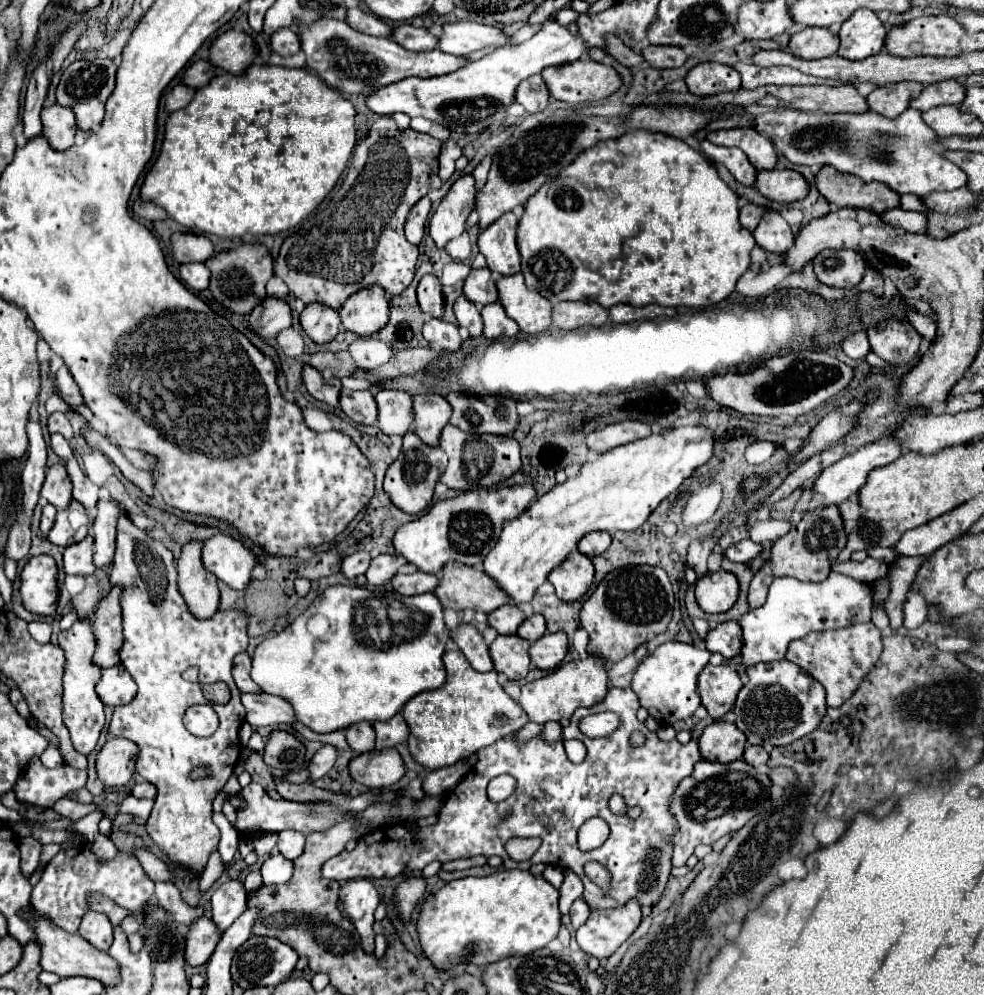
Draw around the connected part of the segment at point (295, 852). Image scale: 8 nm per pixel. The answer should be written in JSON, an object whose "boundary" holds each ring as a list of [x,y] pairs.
{"boundary":[[[282,831],[282,833],[278,833],[278,845],[276,847],[286,859],[296,859],[302,855],[304,843],[306,843],[306,837],[302,833]]]}

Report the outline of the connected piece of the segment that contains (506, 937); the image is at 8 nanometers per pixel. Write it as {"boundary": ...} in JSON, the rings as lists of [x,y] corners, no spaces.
{"boundary":[[[504,869],[486,877],[464,877],[458,881],[450,881],[438,893],[428,895],[418,917],[418,933],[424,955],[450,977],[456,977],[464,973],[466,963],[488,965],[504,957],[518,957],[542,949],[556,937],[560,920],[556,887],[552,887],[544,877],[532,875],[530,871]]]}

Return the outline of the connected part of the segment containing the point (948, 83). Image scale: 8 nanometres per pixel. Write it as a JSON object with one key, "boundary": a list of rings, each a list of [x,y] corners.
{"boundary":[[[946,79],[934,85],[926,85],[918,99],[912,101],[910,107],[918,111],[928,111],[938,105],[960,105],[964,99],[964,85],[958,79]]]}

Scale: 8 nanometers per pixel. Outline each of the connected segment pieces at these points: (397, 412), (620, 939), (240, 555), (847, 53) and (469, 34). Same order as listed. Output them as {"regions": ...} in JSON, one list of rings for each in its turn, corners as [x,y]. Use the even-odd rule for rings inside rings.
{"regions":[[[[382,389],[376,393],[378,427],[384,435],[406,435],[412,429],[412,397],[404,391]]],[[[630,899],[630,903],[606,909],[590,911],[588,921],[576,931],[576,941],[582,951],[596,959],[608,959],[640,925],[642,913],[640,903]]],[[[218,533],[204,541],[202,563],[218,581],[224,581],[232,589],[244,589],[250,583],[256,557],[240,541]]],[[[858,9],[840,29],[840,49],[838,55],[858,61],[872,57],[882,51],[886,39],[886,27],[876,17],[876,13]]],[[[458,21],[444,25],[438,49],[452,55],[468,55],[472,51],[480,51],[486,47],[506,47],[506,45],[510,45],[510,37],[500,27],[472,21]]]]}

